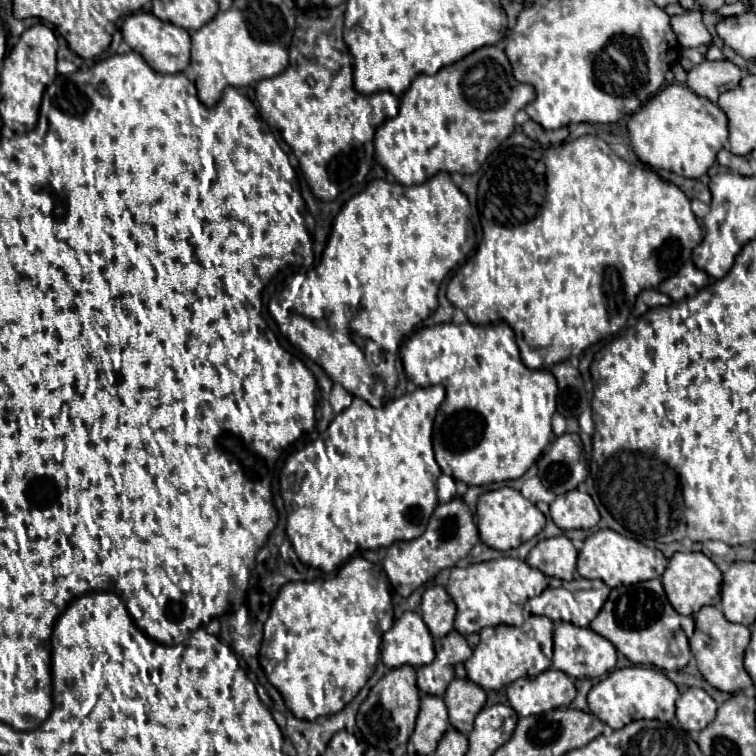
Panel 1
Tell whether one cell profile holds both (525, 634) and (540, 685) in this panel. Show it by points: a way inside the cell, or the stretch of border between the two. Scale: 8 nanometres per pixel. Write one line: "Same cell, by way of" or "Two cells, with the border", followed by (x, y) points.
Two cells, with the border (504, 690), (517, 678), (522, 678), (523, 676), (535, 677), (552, 667)

